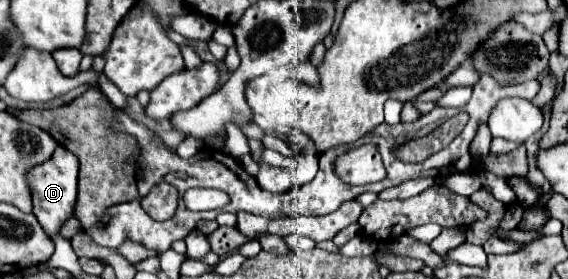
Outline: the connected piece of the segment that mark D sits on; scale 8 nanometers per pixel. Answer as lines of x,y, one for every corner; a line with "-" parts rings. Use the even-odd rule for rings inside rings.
57,146
53,156
47,162
43,162
27,172
27,184
29,184
31,196
33,196
33,214
37,216
39,224
43,226
43,230
49,236
53,236
53,232
59,232
61,224
71,216
71,212
75,208
77,172
79,172
77,156
71,154
63,146

